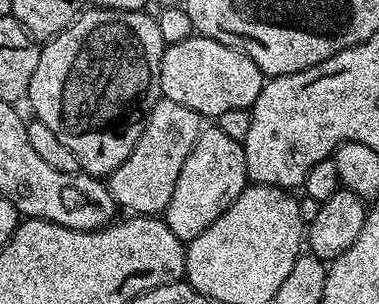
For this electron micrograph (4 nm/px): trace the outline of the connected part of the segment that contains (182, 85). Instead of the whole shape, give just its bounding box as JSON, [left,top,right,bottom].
[160,36,263,120]

